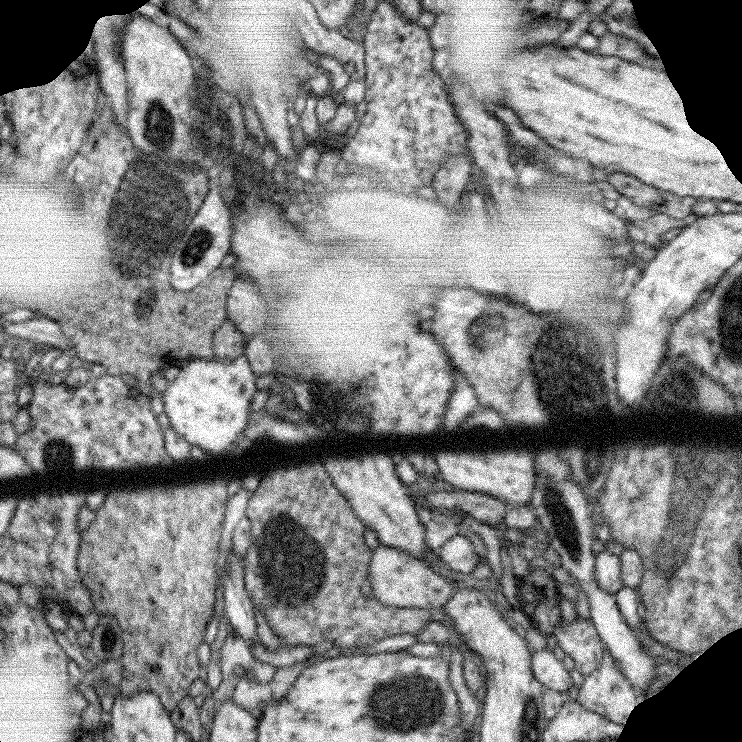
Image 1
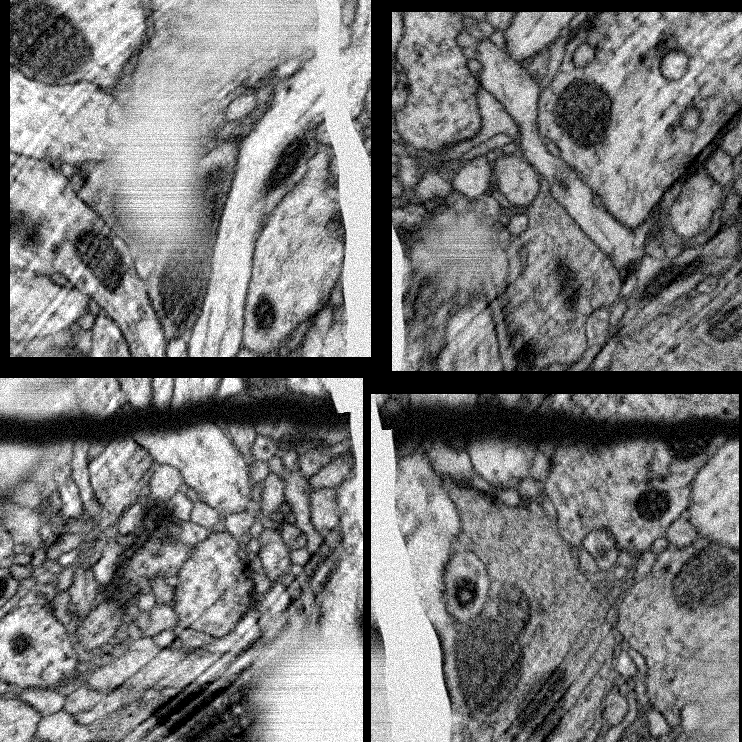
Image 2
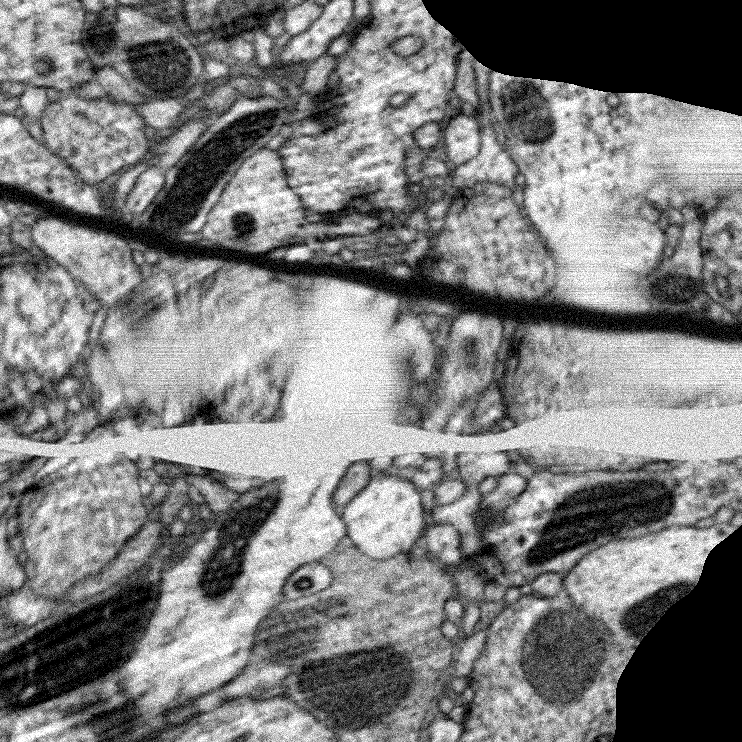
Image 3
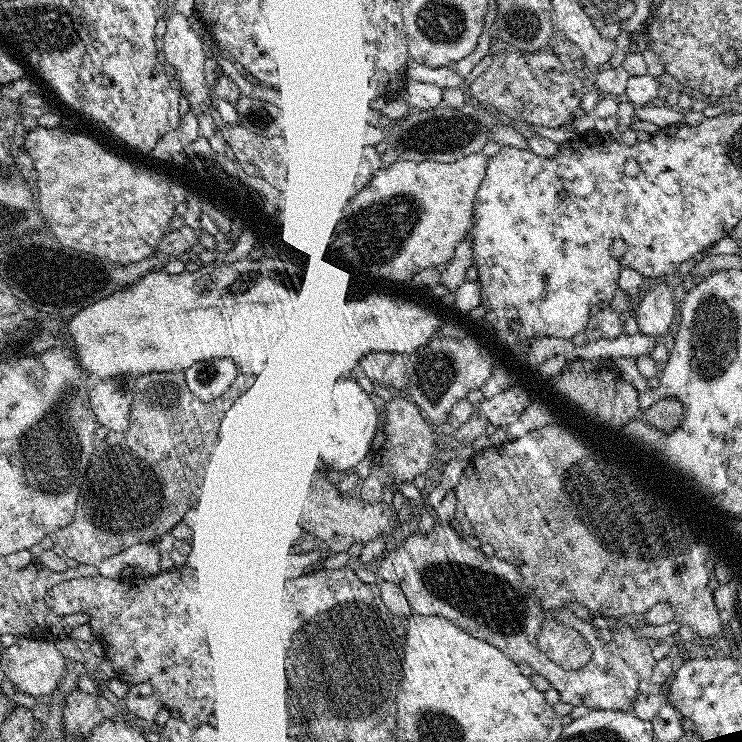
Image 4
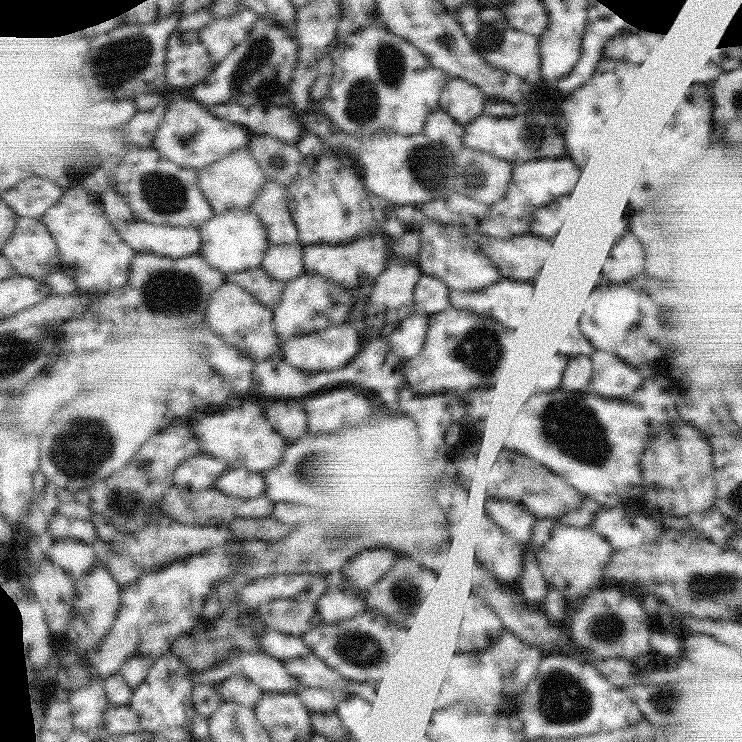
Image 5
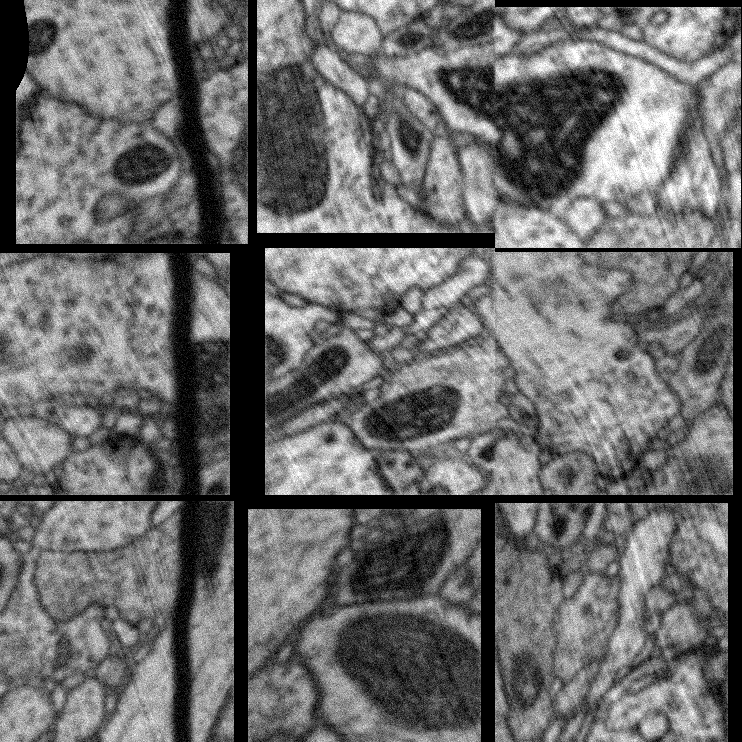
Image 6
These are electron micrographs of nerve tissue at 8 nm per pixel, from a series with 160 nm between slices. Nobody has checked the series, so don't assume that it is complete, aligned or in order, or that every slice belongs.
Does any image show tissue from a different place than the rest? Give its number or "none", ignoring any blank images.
5

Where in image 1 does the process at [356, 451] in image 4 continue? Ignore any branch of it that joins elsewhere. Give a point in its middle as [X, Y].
[206, 405]

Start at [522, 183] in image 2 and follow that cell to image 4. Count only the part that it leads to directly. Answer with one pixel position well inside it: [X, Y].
[654, 313]

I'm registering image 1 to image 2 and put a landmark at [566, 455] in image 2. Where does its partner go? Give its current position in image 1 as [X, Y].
[129, 431]

